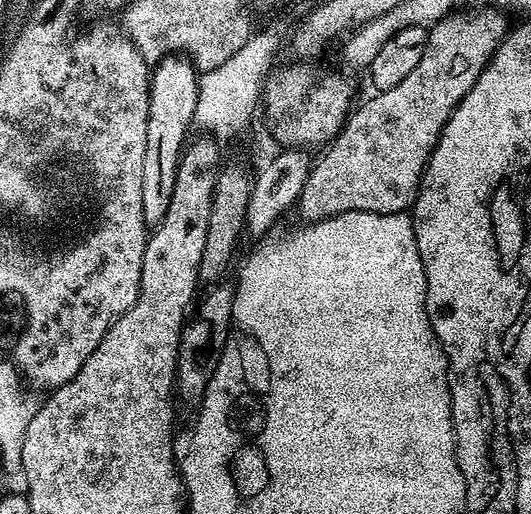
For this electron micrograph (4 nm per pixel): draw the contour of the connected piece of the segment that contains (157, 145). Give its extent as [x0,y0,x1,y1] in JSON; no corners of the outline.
[142,56,199,228]

